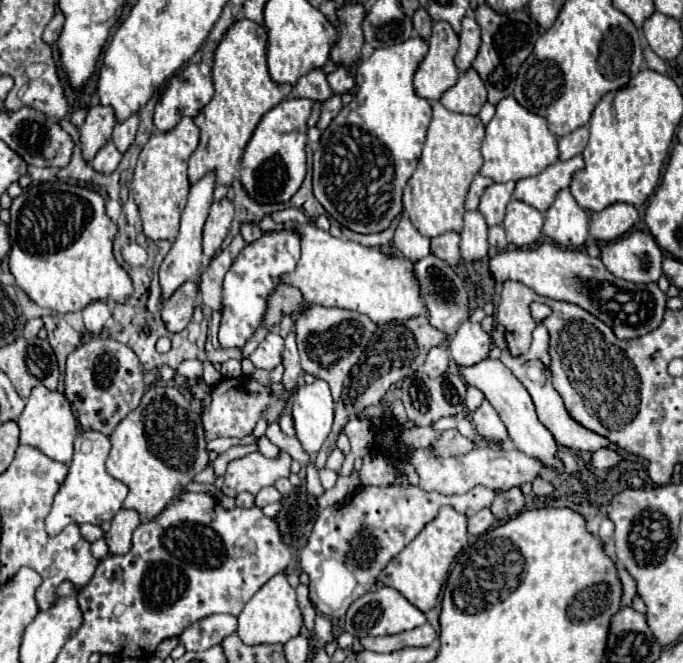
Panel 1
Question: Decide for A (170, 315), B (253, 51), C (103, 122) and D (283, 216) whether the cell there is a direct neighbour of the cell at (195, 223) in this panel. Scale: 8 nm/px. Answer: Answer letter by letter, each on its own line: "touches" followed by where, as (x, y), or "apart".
A: touches (176, 289)
B: touches (204, 176)
C: apart
D: apart

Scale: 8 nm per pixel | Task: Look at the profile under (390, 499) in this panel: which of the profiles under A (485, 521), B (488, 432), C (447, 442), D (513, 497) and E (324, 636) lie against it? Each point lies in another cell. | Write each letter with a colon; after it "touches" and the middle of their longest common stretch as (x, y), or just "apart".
A: touches (478, 511)
B: apart
C: apart
D: touches (493, 499)
E: touches (325, 615)

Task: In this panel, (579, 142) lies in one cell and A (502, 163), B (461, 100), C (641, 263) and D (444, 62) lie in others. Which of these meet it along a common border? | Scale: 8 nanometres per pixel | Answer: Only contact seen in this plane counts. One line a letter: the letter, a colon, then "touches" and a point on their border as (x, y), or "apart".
A: touches (558, 148)
B: apart
C: apart
D: apart

